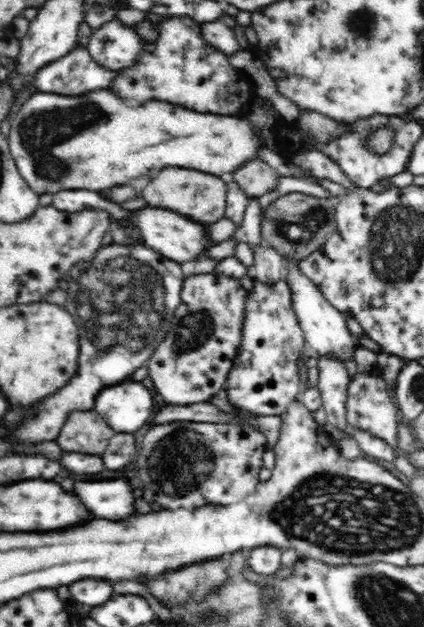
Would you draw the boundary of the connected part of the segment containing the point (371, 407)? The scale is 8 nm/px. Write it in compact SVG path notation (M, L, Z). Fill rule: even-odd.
M356 373L350 380L346 390L346 421L356 429L372 433L376 438L384 440L390 446L397 444L398 409L390 400L386 381L382 377L370 376L368 373Z

